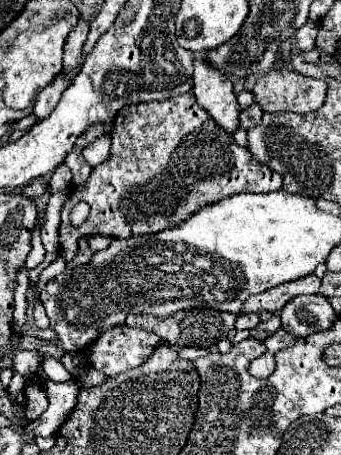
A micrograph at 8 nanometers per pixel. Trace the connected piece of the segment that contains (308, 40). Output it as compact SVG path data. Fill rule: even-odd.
M307 21L301 29L297 29L295 37L297 37L297 45L301 51L311 51L315 47L317 31L319 31L319 23L315 21Z

